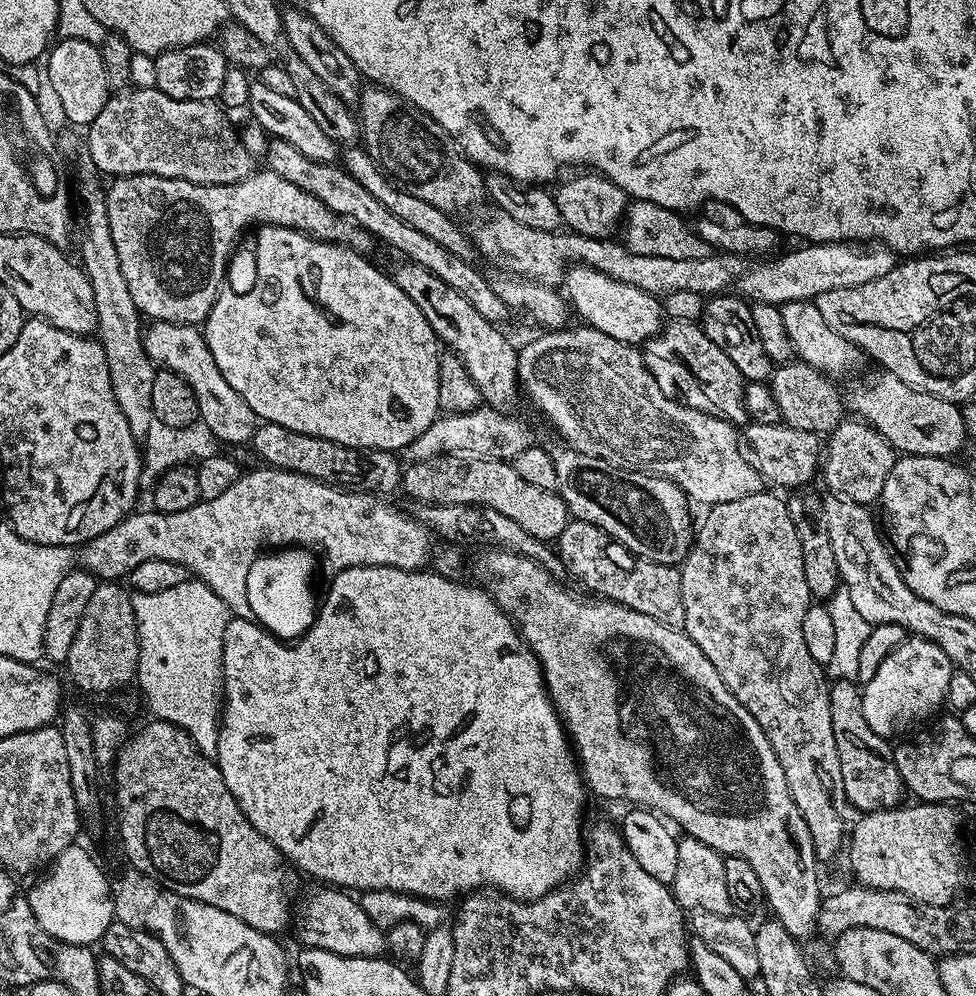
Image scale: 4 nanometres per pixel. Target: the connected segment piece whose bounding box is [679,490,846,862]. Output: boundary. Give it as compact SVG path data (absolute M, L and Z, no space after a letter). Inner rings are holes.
M765 490L758 494L750 494L746 498L738 498L738 502L722 502L711 505L704 516L704 521L699 521L698 531L694 536L694 547L688 551L684 563L679 565L682 578L682 610L684 611L683 631L688 633L690 639L696 643L698 650L710 658L714 670L726 682L730 694L754 714L754 722L762 726L762 734L770 742L778 762L782 766L782 774L786 774L786 786L790 786L790 794L806 822L806 826L812 835L814 842L814 854L817 861L832 860L836 855L841 855L846 844L846 824L844 828L844 787L842 786L842 766L838 766L838 746L834 742L834 722L830 722L830 687L829 677L825 669L814 658L810 658L810 650L806 650L806 641L802 639L802 618L806 614L810 603L808 587L806 586L806 573L802 570L802 542L798 542L798 530L794 530L794 521L790 519L787 499L782 495L775 496L772 490Z

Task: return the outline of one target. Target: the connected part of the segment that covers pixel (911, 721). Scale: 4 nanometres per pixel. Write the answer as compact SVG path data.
M907 637L890 652L874 678L863 687L866 722L874 733L887 740L920 723L947 701L953 670L954 665L941 647L935 646L928 639Z

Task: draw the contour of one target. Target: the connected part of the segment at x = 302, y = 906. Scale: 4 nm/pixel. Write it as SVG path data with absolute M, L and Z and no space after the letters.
M316 886L313 892L299 897L294 908L296 936L305 948L317 948L339 956L378 956L386 952L385 929L374 926L359 899L335 886Z

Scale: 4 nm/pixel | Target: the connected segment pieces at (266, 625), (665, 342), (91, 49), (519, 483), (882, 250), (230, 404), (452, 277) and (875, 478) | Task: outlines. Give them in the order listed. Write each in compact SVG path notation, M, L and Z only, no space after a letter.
M295 546L291 548L281 548L279 550L269 550L259 556L257 556L256 561L250 566L250 574L246 574L246 602L248 603L248 610L251 616L251 619L255 623L259 624L261 628L266 632L271 632L277 640L281 642L292 642L297 638L304 635L305 632L311 628L312 624L316 620L316 614L318 611L318 596L312 593L312 575L315 574L317 568L318 572L318 560L313 553L309 552L307 548L297 548Z
M691 320L665 323L660 333L647 341L646 356L657 369L680 368L681 374L688 379L687 399L693 405L703 406L713 416L722 416L737 426L749 423L748 411L744 405L744 375L740 373L738 366L734 366L734 362L730 362L730 358L726 358L726 354L722 354L720 347L714 346L714 342L706 338L699 323Z
M59 39L49 49L46 56L48 60L48 82L62 108L63 114L75 127L84 128L92 124L102 107L108 101L110 89L106 82L105 64L102 62L99 47L84 39Z
M439 456L423 460L417 464L409 463L402 472L402 488L408 491L413 501L421 504L481 504L490 506L490 510L498 510L498 514L506 514L513 522L518 522L526 534L534 534L534 538L545 542L555 542L568 525L570 513L566 502L559 492L542 490L538 486L526 482L518 475L506 460L462 460L459 456Z
M811 242L805 243L804 248L796 248L793 252L788 252L785 256L780 256L777 260L772 260L769 264L760 264L764 262L756 262L756 264L749 267L745 270L744 273L739 278L738 281L738 292L743 299L749 302L770 302L771 304L785 304L786 302L798 302L799 300L811 300L815 301L817 296L821 296L822 294L826 294L826 290L846 290L850 286L866 286L866 282L875 282L878 278L883 278L885 274L890 274L890 270L894 270L898 263L897 253L893 252L891 248L886 244L882 244L879 242L868 242L868 243L860 243L860 242L845 242L842 244L814 244Z
M158 320L149 323L143 329L142 335L144 349L152 359L152 363L163 366L187 382L198 402L199 421L213 431L219 443L224 446L247 445L256 432L258 417L254 414L254 410L250 410L250 406L246 406L242 394L238 394L238 390L234 390L230 382L222 378L218 366L212 360L203 331L190 324L171 324L165 320Z
M275 138L268 141L267 160L267 171L278 174L282 178L286 178L286 182L294 182L294 186L314 194L314 198L321 200L328 209L334 210L344 219L363 228L377 241L386 242L400 252L399 255L412 260L424 269L429 269L432 274L438 275L438 278L441 278L448 286L458 290L458 294L470 302L474 306L474 310L478 311L478 314L481 314L487 321L499 325L507 316L510 316L510 309L491 289L487 275L482 274L478 270L479 267L455 257L451 252L443 250L438 242L431 241L426 237L426 234L419 233L406 222L399 221L394 214L390 213L390 210L387 210L386 206L382 206L368 190L363 189L354 178L350 177L350 174L341 165L337 163L323 164L317 160L306 158L306 154L294 150L294 146L290 146L290 142L282 142Z
M844 418L826 436L826 447L822 452L822 480L824 476L829 493L872 506L879 501L882 486L886 486L886 478L890 478L890 470L894 470L897 459L896 449L882 438L882 434L878 434L878 430L859 418Z

